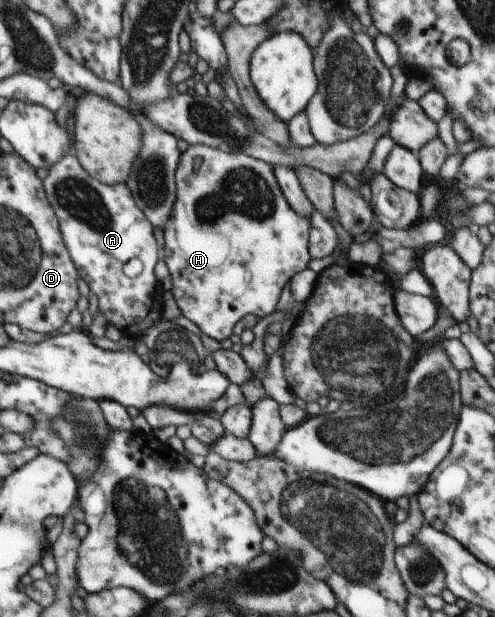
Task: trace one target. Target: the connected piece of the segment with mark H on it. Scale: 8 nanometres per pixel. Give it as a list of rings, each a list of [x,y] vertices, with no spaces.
[[[189,145],[187,150],[185,150],[182,155],[180,168],[177,171],[177,192],[177,202],[173,205],[173,210],[163,229],[165,243],[164,261],[169,268],[173,280],[171,292],[174,294],[179,308],[182,310],[182,315],[191,320],[191,322],[194,322],[204,335],[221,342],[221,340],[231,336],[235,324],[246,314],[255,314],[260,320],[265,316],[269,316],[269,314],[273,314],[276,311],[275,308],[277,308],[277,302],[281,298],[281,290],[283,290],[285,284],[290,282],[292,276],[309,268],[308,264],[311,260],[308,249],[311,228],[310,220],[299,216],[291,208],[274,175],[274,168],[270,164],[241,152],[224,151],[209,145]]]

